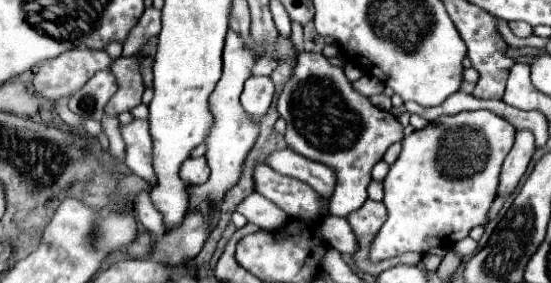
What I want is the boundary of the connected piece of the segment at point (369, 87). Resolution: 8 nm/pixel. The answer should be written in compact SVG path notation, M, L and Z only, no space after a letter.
M359 78L357 82L353 82L353 88L359 92L359 94L365 94L365 96L373 96L373 94L381 94L383 92L383 86L377 88L377 78Z

